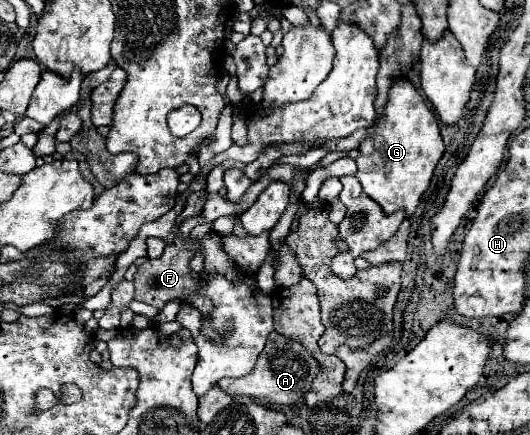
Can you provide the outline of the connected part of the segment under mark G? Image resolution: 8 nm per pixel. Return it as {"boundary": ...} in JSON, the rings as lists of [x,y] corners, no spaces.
{"boundary":[[[402,79],[392,85],[380,123],[358,151],[356,177],[362,183],[364,193],[374,199],[386,215],[402,209],[406,217],[410,217],[430,187],[434,169],[444,153],[438,119],[410,81]]]}

